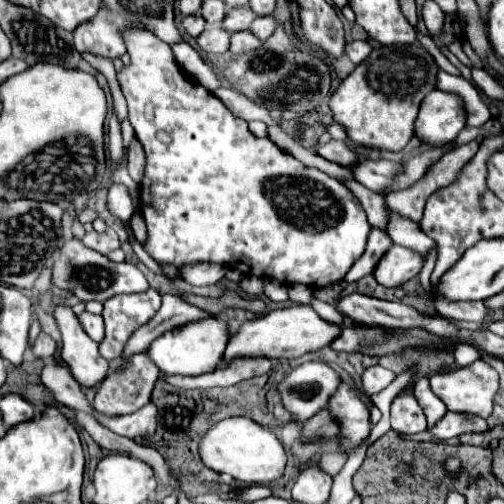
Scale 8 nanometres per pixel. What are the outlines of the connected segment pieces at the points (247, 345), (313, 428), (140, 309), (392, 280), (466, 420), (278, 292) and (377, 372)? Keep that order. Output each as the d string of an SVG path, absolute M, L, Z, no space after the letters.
M295 305L287 309L275 309L259 319L245 321L235 335L229 337L229 343L225 347L225 355L221 357L221 365L231 363L237 357L267 357L267 359L295 359L309 351L317 351L325 345L329 345L337 335L339 327L323 321L311 305Z
M321 409L317 415L313 415L311 419L305 421L305 429L303 429L303 437L311 439L311 437L333 437L339 433L339 427L333 419L333 415L329 415L329 409Z
M155 289L135 295L115 295L103 303L105 319L105 339L99 343L101 357L107 361L119 359L129 335L137 327L145 325L161 307L161 295Z
M393 245L375 269L375 277L385 287L399 287L421 273L425 257L413 249Z
M447 411L431 429L429 433L439 439L439 441L447 441L451 437L459 437L463 433L471 433L471 431L487 431L489 425L485 419L481 419L479 415L461 415L461 413L453 413Z
M263 279L263 285L265 285L265 295L271 299L271 301L287 301L287 285L283 283L277 283L275 279Z
M373 365L373 367L365 369L365 373L361 377L361 385L367 395L373 395L373 393L379 393L381 389L385 389L393 379L395 379L393 371L385 369L381 365Z

